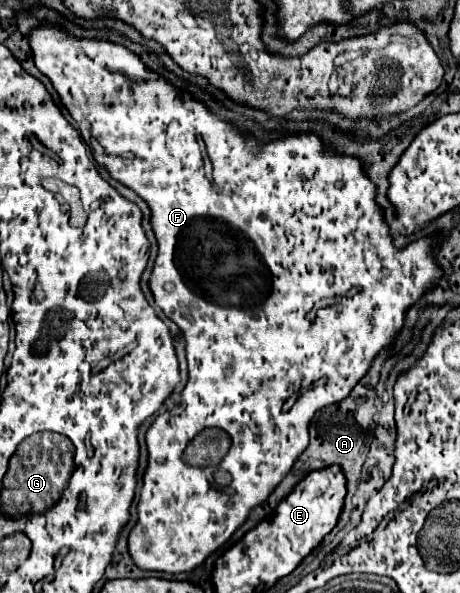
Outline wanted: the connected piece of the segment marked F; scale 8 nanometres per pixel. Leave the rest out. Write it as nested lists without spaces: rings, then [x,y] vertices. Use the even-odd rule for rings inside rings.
[[[44,25],[32,31],[30,35],[30,47],[34,53],[36,67],[52,81],[54,89],[60,95],[60,101],[70,111],[72,119],[76,121],[76,127],[80,135],[84,137],[86,145],[92,149],[94,159],[98,165],[102,165],[114,179],[118,179],[128,189],[136,191],[150,207],[150,225],[158,239],[158,257],[148,281],[148,287],[152,291],[152,297],[158,307],[162,307],[164,315],[170,317],[182,331],[186,339],[186,357],[188,357],[188,383],[182,391],[184,397],[184,413],[182,415],[171,415],[169,411],[158,415],[156,421],[146,431],[146,445],[148,445],[148,467],[144,471],[144,485],[140,489],[140,501],[138,501],[138,523],[132,527],[128,535],[128,553],[134,561],[134,565],[142,571],[160,571],[160,573],[184,573],[198,567],[210,553],[214,553],[220,545],[224,545],[230,535],[246,521],[248,513],[258,507],[258,503],[264,503],[264,499],[274,491],[276,483],[284,479],[284,475],[292,469],[292,463],[296,461],[296,455],[308,447],[308,425],[314,417],[314,411],[318,411],[324,405],[338,403],[340,399],[346,399],[352,391],[352,387],[362,379],[362,375],[368,371],[372,359],[378,355],[378,351],[390,347],[394,335],[404,325],[406,309],[428,289],[436,285],[436,281],[442,277],[442,269],[434,261],[434,251],[430,249],[432,243],[436,243],[436,237],[424,237],[414,243],[410,243],[406,249],[396,249],[392,243],[392,237],[388,235],[388,225],[384,223],[382,209],[376,205],[374,195],[376,187],[374,183],[364,175],[362,163],[354,157],[344,159],[320,159],[322,143],[316,135],[288,135],[286,139],[260,145],[254,137],[244,135],[240,129],[236,129],[232,123],[220,119],[218,115],[210,113],[200,101],[194,101],[188,97],[188,103],[176,103],[176,95],[170,95],[170,85],[160,75],[148,71],[141,59],[134,53],[130,53],[126,47],[110,43],[110,41],[80,41],[70,37],[66,31]],[[196,135],[204,141],[204,151],[208,159],[202,157],[200,145],[196,141]],[[204,427],[220,427],[224,429],[230,439],[232,447],[228,455],[222,459],[222,463],[216,469],[228,471],[232,475],[232,483],[226,487],[220,487],[214,481],[214,467],[184,467],[180,463],[180,451],[184,451],[184,443],[196,435],[196,431],[204,431]]]

